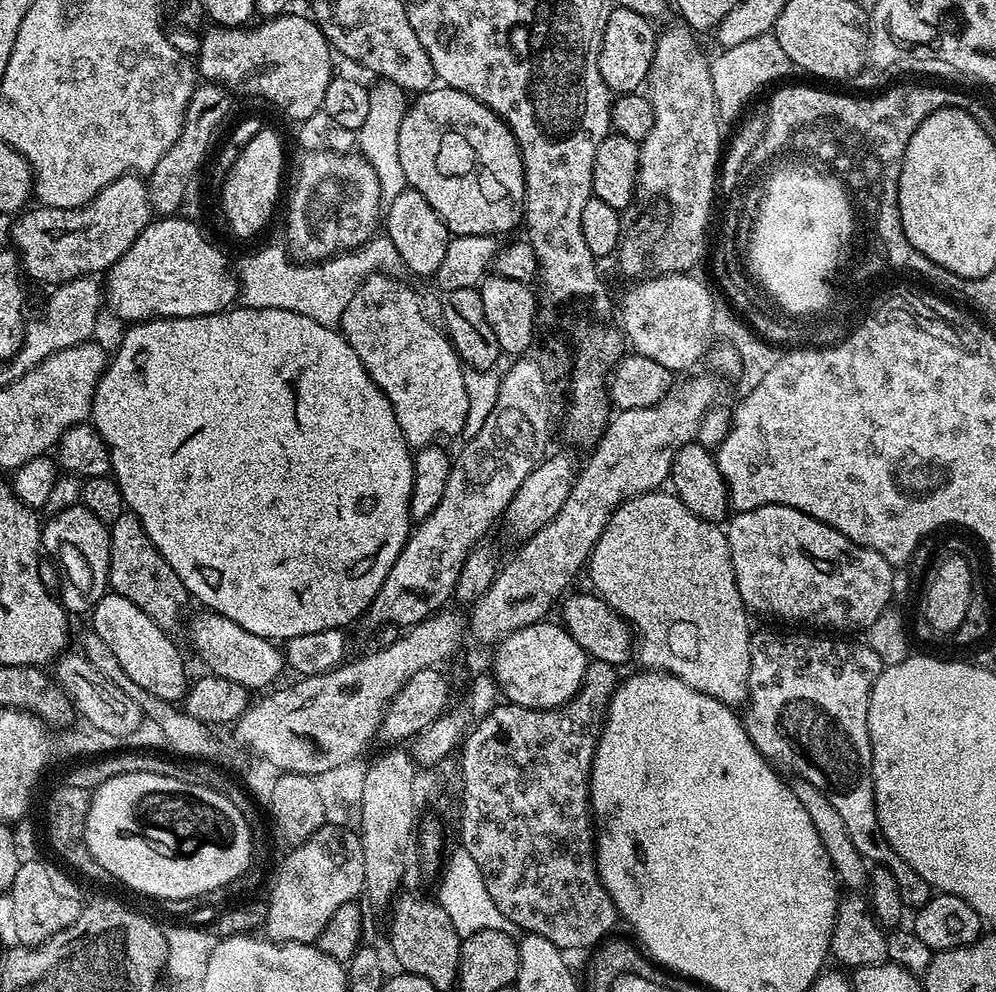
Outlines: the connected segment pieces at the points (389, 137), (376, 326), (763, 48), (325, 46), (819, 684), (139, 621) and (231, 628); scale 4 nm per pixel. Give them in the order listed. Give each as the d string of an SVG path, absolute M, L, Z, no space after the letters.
M381 79L376 85L368 88L370 94L370 110L366 113L366 122L355 133L354 139L360 143L359 155L374 166L374 174L378 174L380 194L385 201L390 202L408 187L406 173L402 171L402 161L398 155L398 130L402 130L402 118L408 112L409 97L403 88L391 84L389 80Z
M376 272L370 278L366 278L366 282L362 282L362 286L354 294L354 298L350 298L350 306L346 306L346 310L342 314L339 327L342 329L342 335L350 342L350 346L354 350L354 354L358 354L358 358L362 362L362 366L370 374L370 378L376 383L386 394L388 401L392 404L394 414L398 418L398 426L404 435L404 441L408 443L408 447L413 450L427 448L433 442L440 442L443 436L456 436L460 431L465 431L467 422L467 414L470 410L470 402L467 400L466 385L463 382L465 365L462 363L460 355L456 353L456 347L452 345L452 341L447 335L424 313L424 308L420 305L420 300L416 297L416 292L408 284L403 284L403 279L389 276L384 272Z
M772 32L734 47L725 47L720 53L711 59L710 66L715 102L718 104L721 121L724 122L734 119L762 88L784 77L794 68Z
M292 15L265 19L257 28L209 27L209 32L200 36L199 75L205 81L223 84L229 90L256 91L262 99L269 100L297 122L310 118L324 107L326 86L330 86L334 75L334 49L315 20L307 15Z
M753 631L752 641L750 642L750 682L748 683L748 703L742 712L744 728L748 732L748 736L754 741L757 748L768 750L768 747L775 742L776 736L797 756L796 764L800 767L798 772L799 779L810 782L818 790L822 792L824 797L830 802L830 806L834 806L834 810L838 810L839 817L842 818L843 825L846 826L846 834L850 834L850 842L854 842L854 850L858 850L858 854L862 854L869 865L879 866L890 870L890 874L894 874L894 882L898 882L898 890L902 894L902 902L905 909L915 910L934 894L934 889L928 885L926 878L922 878L922 874L918 874L918 870L914 870L910 866L910 862L906 862L894 850L894 846L890 846L890 842L886 842L886 838L882 834L882 830L878 826L878 814L876 813L876 803L874 802L874 778L872 777L872 747L870 746L870 730L868 729L868 699L872 693L872 684L878 679L882 671L882 665L875 654L874 650L868 647L867 643L860 642L855 644L852 638L836 638L840 640L831 640L831 635L816 634L820 636L783 636L780 632L759 632Z
M111 590L92 607L90 626L110 646L110 650L118 658L118 666L126 670L127 676L142 690L150 690L158 698L169 702L183 701L184 693L188 690L190 675L184 669L184 656L180 648L171 640L169 633L150 619L130 598L122 598Z
M200 610L200 613L190 620L187 621L188 640L192 643L197 658L208 667L205 669L211 675L238 682L249 690L268 690L277 683L275 680L279 678L280 671L285 671L283 651L273 641L258 634L250 634L250 630L242 630L238 622L230 622L230 618L207 610Z

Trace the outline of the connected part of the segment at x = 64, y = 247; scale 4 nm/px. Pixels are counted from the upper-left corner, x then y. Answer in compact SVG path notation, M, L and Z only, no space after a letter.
M129 174L110 182L110 186L103 188L89 204L84 204L81 208L29 207L11 221L10 244L19 254L23 271L29 281L41 280L47 286L55 286L83 276L95 277L97 274L107 273L108 269L116 265L118 258L122 258L122 254L126 254L126 250L134 246L134 238L142 234L153 216L147 183L139 175Z

